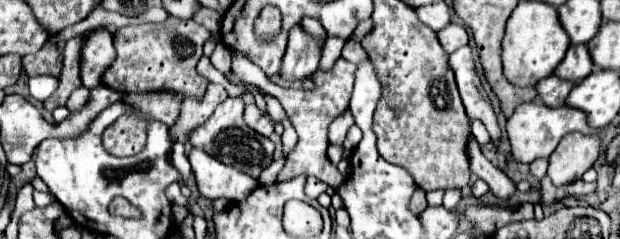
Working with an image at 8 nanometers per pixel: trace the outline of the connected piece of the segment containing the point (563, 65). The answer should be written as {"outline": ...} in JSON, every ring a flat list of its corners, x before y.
{"outline":[[586,44,570,46,564,60,556,68,556,76,564,76,564,80,572,80,572,82,580,82,592,72,594,72,594,64]]}

